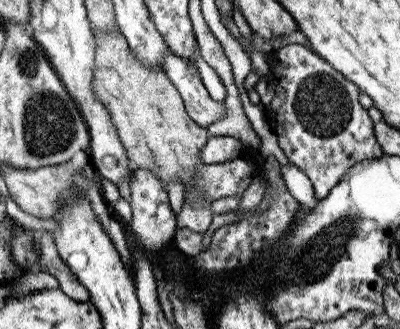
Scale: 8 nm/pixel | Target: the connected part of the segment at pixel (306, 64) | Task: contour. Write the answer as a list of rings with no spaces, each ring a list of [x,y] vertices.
[[[297,43],[279,48],[272,53],[270,73],[266,78],[275,93],[267,108],[273,115],[273,125],[275,125],[273,130],[279,148],[285,152],[291,164],[308,175],[318,199],[322,200],[356,163],[384,156],[383,148],[374,134],[375,122],[359,102],[358,87],[342,73],[333,69],[333,66],[314,50]]]

